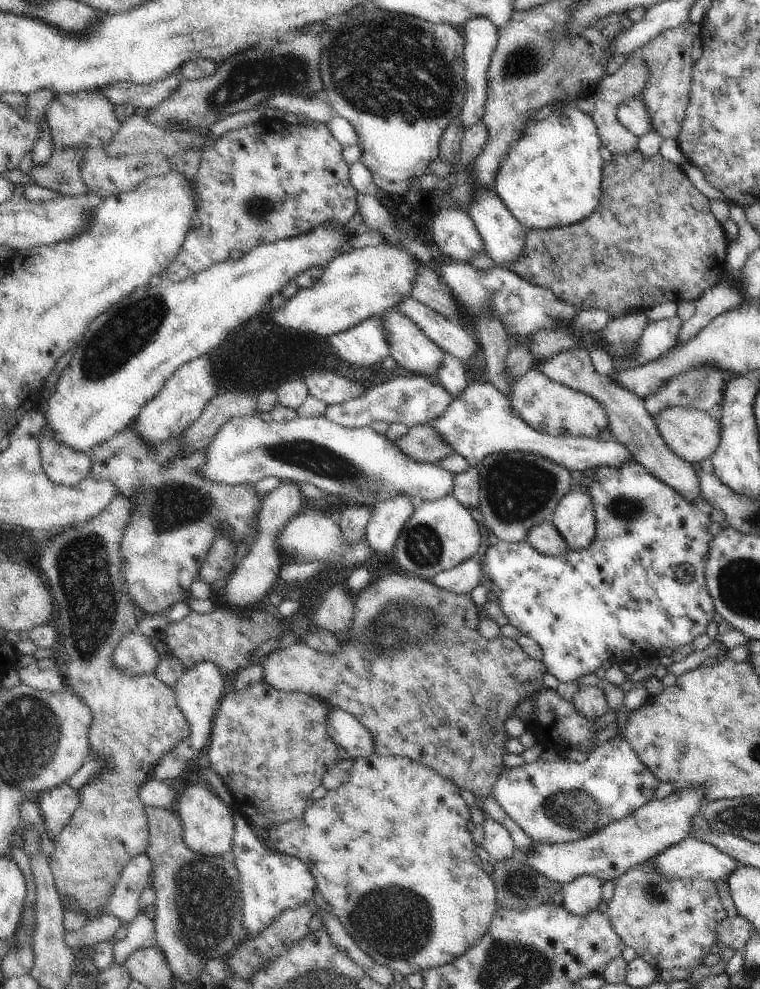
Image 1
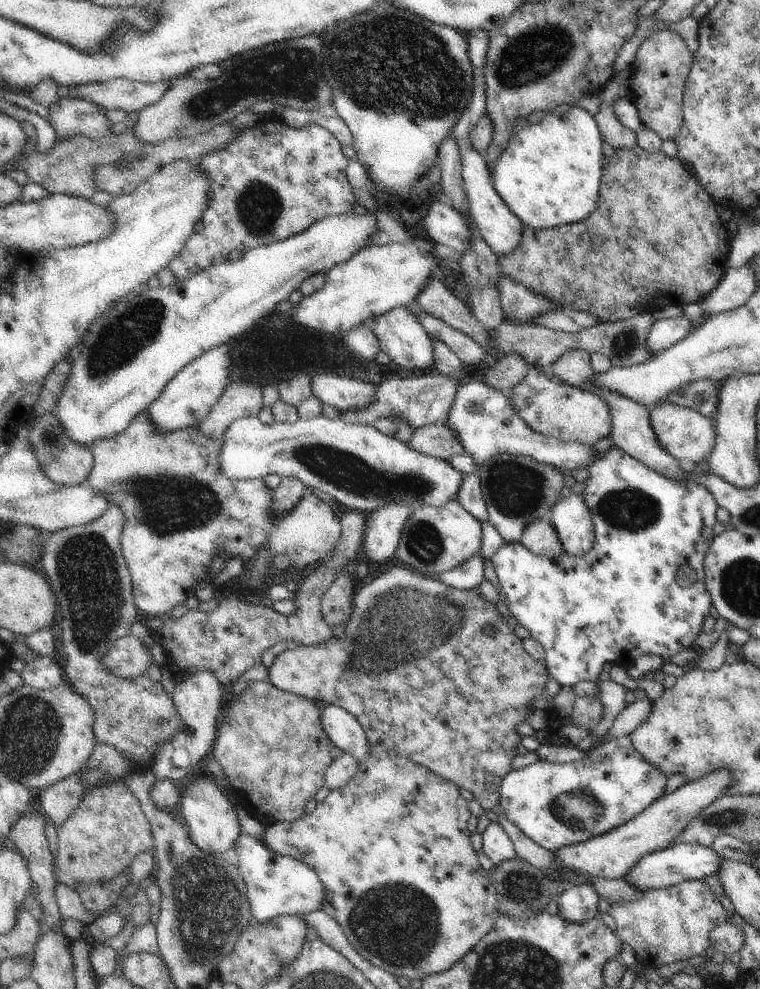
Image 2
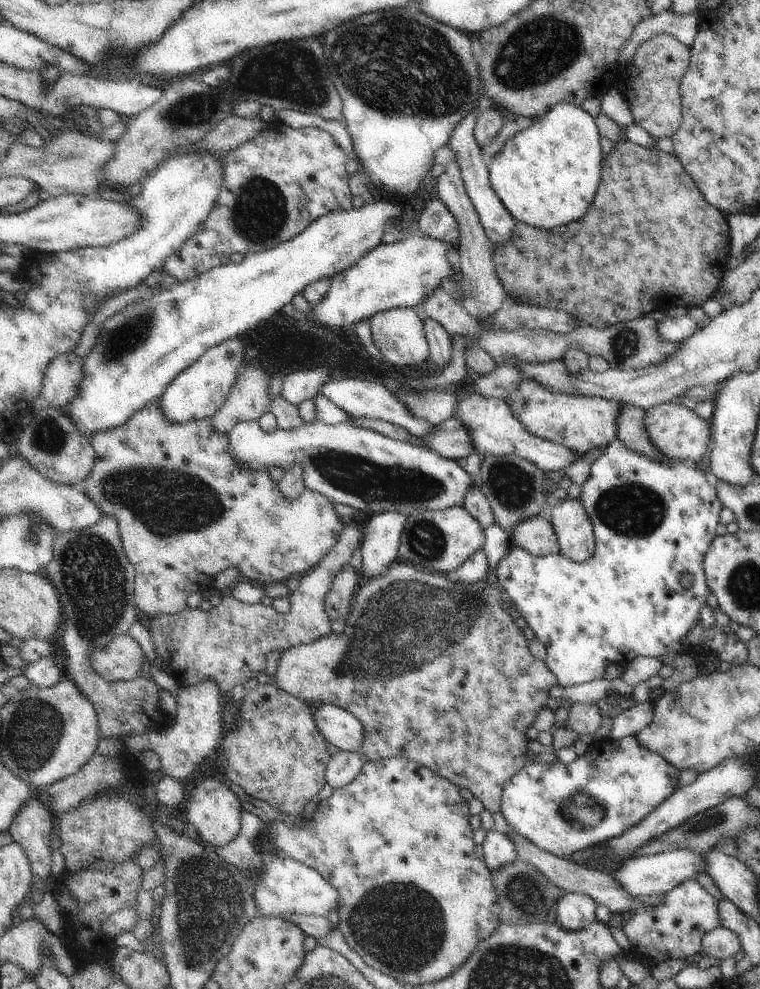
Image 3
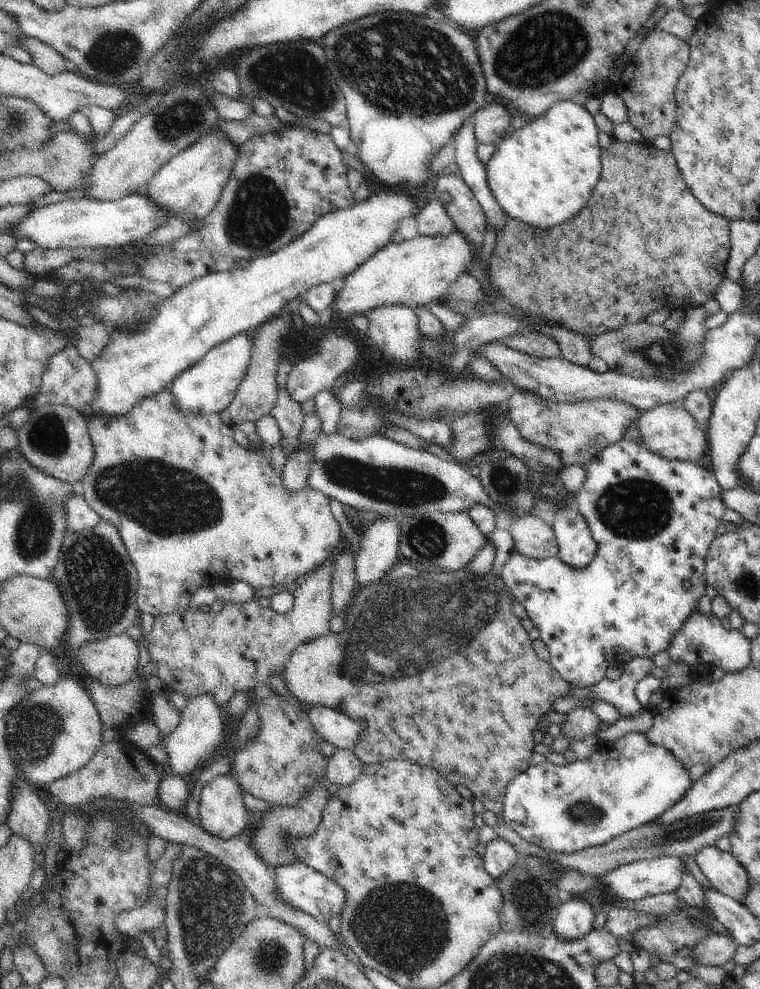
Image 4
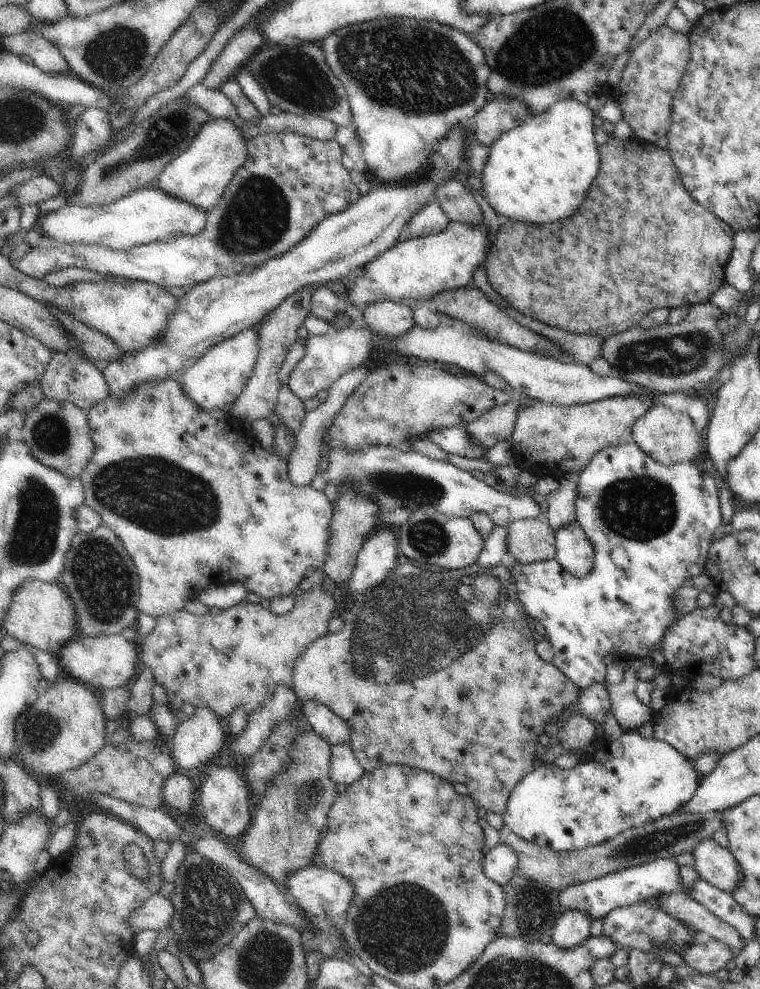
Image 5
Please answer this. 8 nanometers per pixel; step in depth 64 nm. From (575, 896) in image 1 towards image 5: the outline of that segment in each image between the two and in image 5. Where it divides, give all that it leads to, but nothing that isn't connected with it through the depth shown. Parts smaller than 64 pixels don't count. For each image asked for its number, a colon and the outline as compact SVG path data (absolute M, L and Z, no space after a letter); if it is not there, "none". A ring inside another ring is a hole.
2: M583 884L577 888L567 888L561 896L557 896L557 916L563 922L585 924L597 916L597 892L591 884Z
3: M563 894L555 904L557 928L565 932L581 932L587 930L589 924L595 922L595 900L587 894Z
4: M569 896L561 900L557 918L551 922L551 932L557 936L557 940L579 942L591 932L591 924L593 912L589 904L583 904L581 900L573 900L573 896Z
5: M563 912L557 916L553 930L549 932L547 940L551 940L561 950L579 948L589 938L591 920L583 912Z

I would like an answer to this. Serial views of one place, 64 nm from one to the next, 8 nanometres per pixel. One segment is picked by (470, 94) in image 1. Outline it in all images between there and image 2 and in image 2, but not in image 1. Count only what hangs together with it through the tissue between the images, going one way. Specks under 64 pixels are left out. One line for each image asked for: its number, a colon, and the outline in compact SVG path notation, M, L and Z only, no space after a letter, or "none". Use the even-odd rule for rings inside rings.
2: M477 30L477 32L471 32L471 34L465 34L467 40L469 40L469 60L473 64L473 82L475 82L475 88L473 88L473 96L471 96L471 104L465 108L463 116L457 120L457 124L453 126L451 130L451 136L455 138L457 142L457 148L459 148L459 154L461 154L461 178L463 178L463 188L465 188L465 194L467 194L467 204L469 204L469 214L481 234L481 238L487 242L487 246L495 252L495 256L507 256L511 250L515 250L515 246L519 244L519 238L521 238L521 230L523 230L523 222L511 214L511 210L507 208L507 204L499 198L497 190L493 190L493 184L491 184L491 170L485 162L485 156L479 154L473 144L471 144L471 130L475 128L475 124L479 122L481 116L485 116L487 112L487 96L485 96L485 76L483 76L483 66L485 66L485 54L487 54L487 44L489 44L489 38L487 38L487 32L483 30Z

